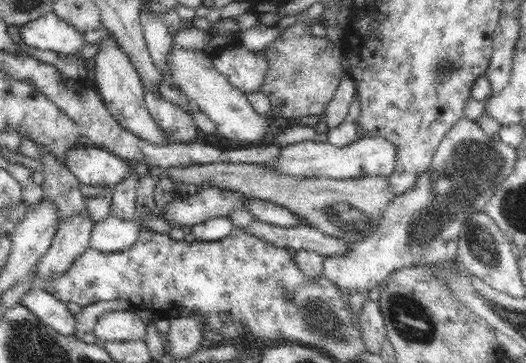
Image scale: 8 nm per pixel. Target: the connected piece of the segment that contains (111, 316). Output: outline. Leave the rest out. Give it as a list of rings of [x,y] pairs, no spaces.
[[[135,310],[106,311],[97,318],[92,333],[103,341],[143,341],[145,327]]]

